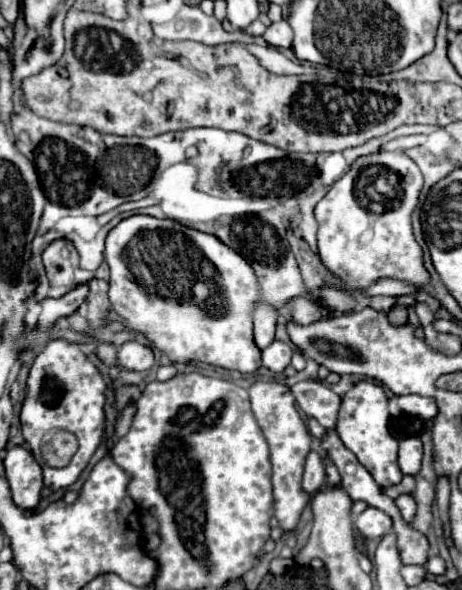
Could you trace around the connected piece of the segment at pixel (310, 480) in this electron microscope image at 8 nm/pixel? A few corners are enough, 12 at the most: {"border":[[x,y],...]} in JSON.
{"border":[[318,452],[306,458],[302,490],[312,494],[325,484],[325,467]]}

